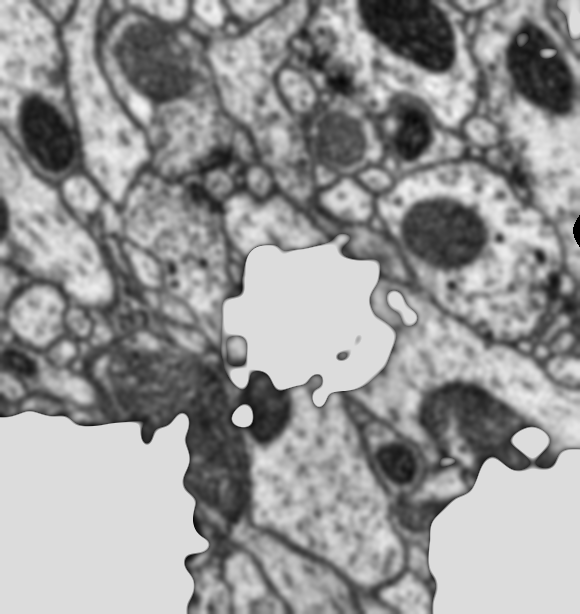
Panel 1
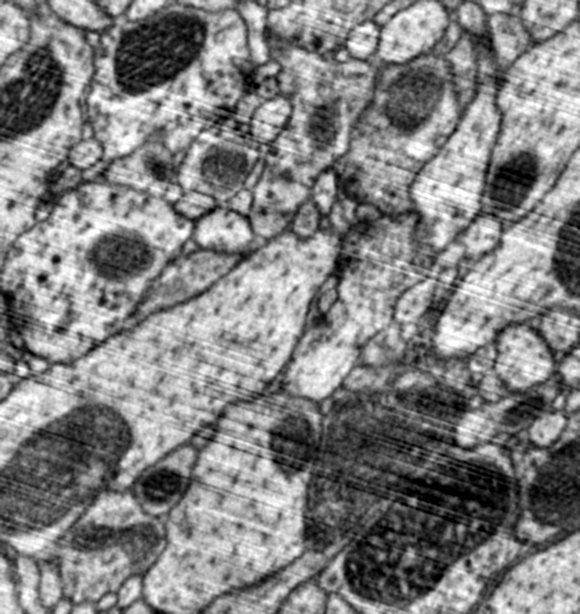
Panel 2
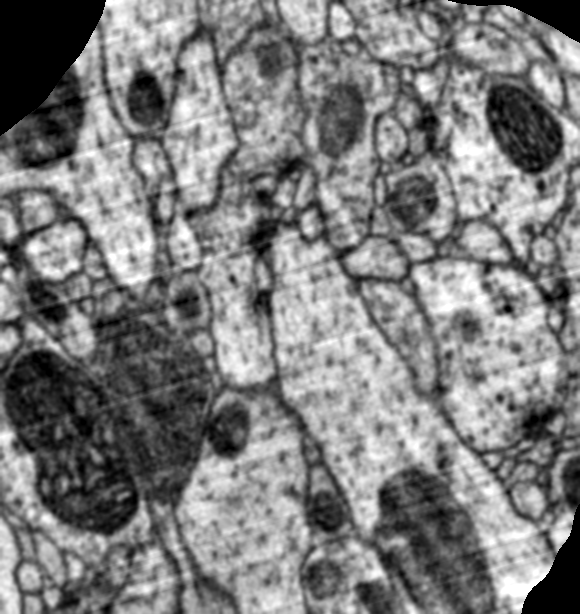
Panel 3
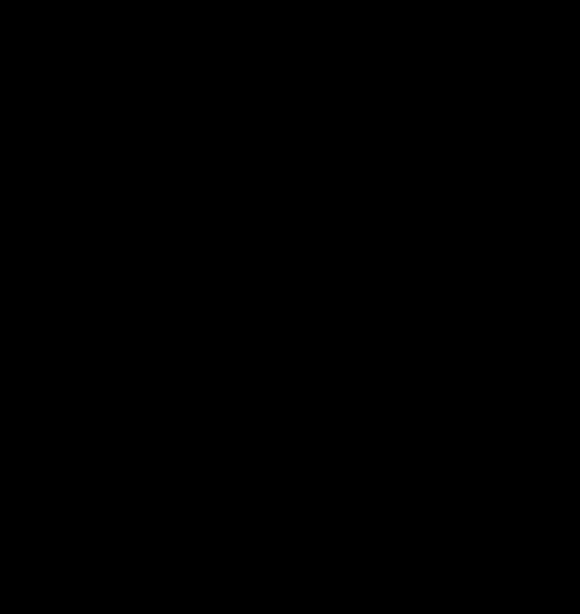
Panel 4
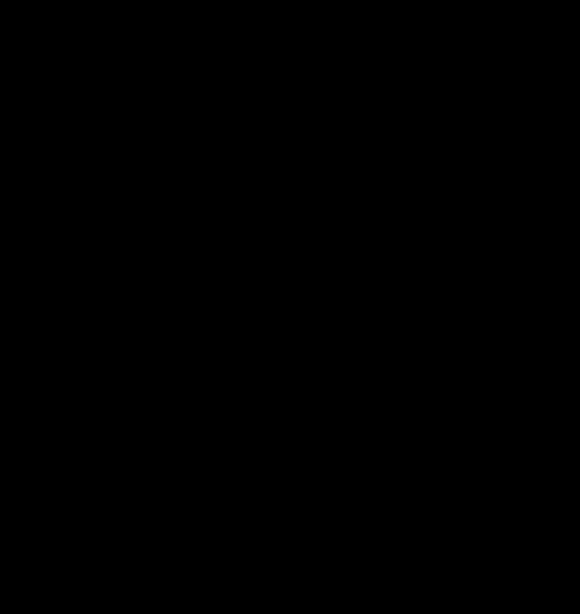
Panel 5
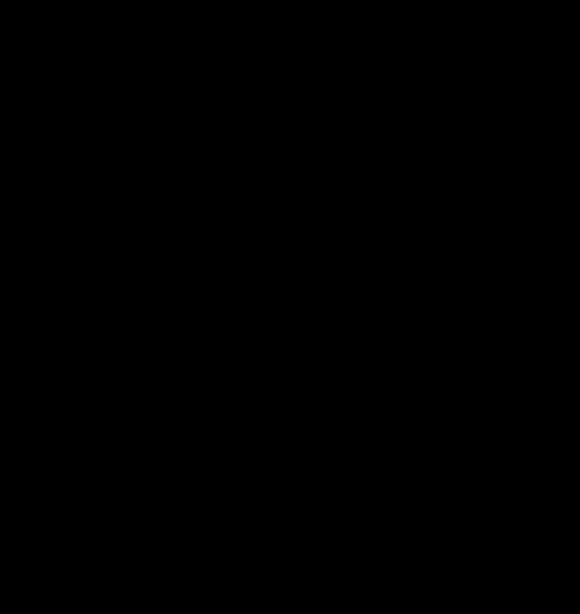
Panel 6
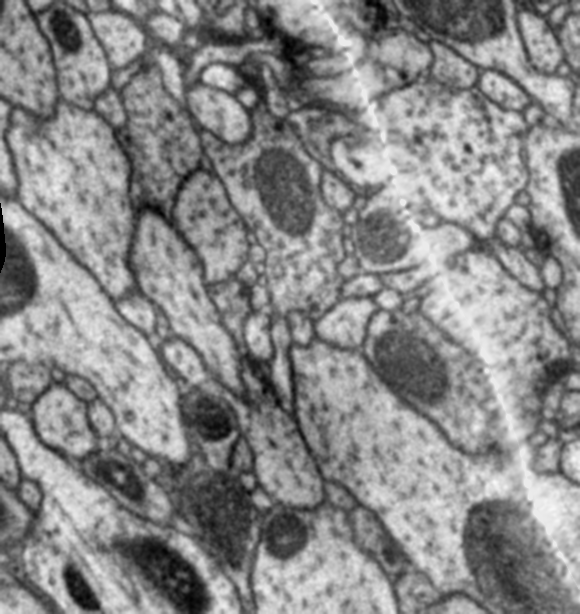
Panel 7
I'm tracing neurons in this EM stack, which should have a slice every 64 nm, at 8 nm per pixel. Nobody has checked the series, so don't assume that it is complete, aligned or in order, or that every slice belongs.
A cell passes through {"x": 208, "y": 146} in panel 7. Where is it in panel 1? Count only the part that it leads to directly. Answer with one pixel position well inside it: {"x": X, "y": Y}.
{"x": 244, "y": 67}

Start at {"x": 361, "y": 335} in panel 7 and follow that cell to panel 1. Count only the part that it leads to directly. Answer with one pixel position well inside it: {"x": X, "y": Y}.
{"x": 349, "y": 202}

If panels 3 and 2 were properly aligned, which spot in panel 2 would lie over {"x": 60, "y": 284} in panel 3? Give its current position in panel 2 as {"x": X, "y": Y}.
{"x": 506, "y": 393}

